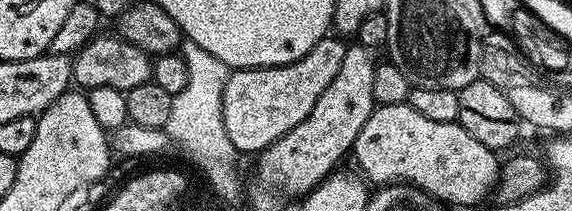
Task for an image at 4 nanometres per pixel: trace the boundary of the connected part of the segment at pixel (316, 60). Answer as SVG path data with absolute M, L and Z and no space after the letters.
M325 37L302 57L293 63L278 65L277 67L242 67L233 70L226 81L226 89L222 97L222 117L226 121L226 134L230 136L230 141L235 145L237 152L253 151L259 153L274 145L278 137L290 133L294 125L306 121L310 117L310 109L318 105L318 97L326 93L326 85L338 77L338 69L342 69L342 60L346 57L346 49L349 44L343 38Z

